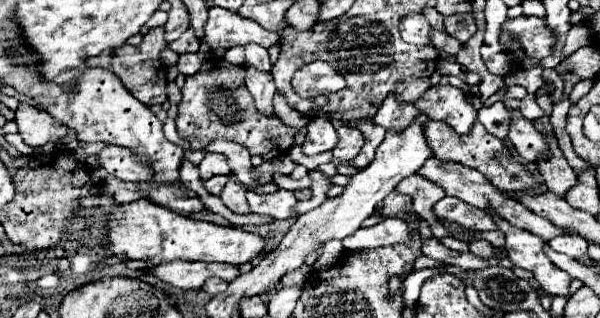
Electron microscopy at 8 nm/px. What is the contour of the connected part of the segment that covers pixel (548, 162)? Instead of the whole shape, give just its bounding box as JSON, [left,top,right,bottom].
[538,137,578,197]

